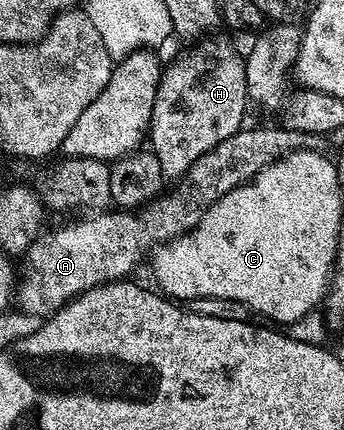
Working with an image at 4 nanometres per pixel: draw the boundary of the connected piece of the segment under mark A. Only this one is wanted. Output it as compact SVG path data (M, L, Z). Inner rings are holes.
M284 124L247 129L239 129L229 136L229 140L221 140L217 148L205 152L205 156L190 166L182 181L172 185L175 187L171 194L160 193L159 197L134 212L127 208L115 208L110 212L84 217L87 218L84 222L59 226L51 235L48 233L42 240L34 242L27 249L27 267L21 270L17 282L18 309L46 319L56 310L62 310L65 303L72 302L77 295L107 282L126 279L130 275L127 273L142 260L146 250L154 251L164 242L193 229L208 208L221 200L221 196L250 182L257 172L269 168L269 164L281 160L294 150L324 149L324 135L290 130Z

